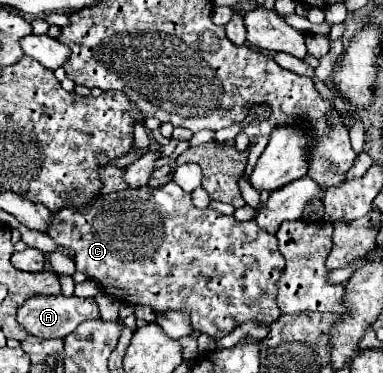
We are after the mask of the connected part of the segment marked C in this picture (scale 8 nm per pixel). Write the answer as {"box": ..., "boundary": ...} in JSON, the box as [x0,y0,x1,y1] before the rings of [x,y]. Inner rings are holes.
{"box":[47,182,285,340],"boundary":[[[169,182],[169,184],[163,184],[163,186],[157,186],[157,188],[149,188],[149,186],[141,186],[141,188],[129,188],[129,190],[123,190],[123,192],[113,192],[113,194],[101,194],[101,196],[95,196],[95,200],[91,204],[85,204],[83,208],[61,208],[59,212],[53,212],[53,218],[51,218],[51,226],[47,228],[47,234],[55,240],[57,246],[61,248],[67,248],[75,254],[75,266],[79,272],[87,274],[91,280],[99,282],[103,292],[107,296],[113,296],[115,300],[119,302],[127,302],[131,306],[137,306],[137,304],[147,304],[153,308],[155,314],[161,314],[161,312],[167,312],[167,310],[185,310],[185,314],[189,316],[191,320],[191,328],[201,332],[201,334],[207,334],[211,336],[213,340],[221,340],[223,336],[227,336],[235,326],[243,324],[243,322],[255,322],[255,324],[271,324],[275,322],[281,312],[279,312],[279,306],[277,306],[277,280],[279,276],[283,274],[283,268],[285,268],[285,260],[277,248],[277,236],[269,234],[269,232],[263,232],[263,228],[259,228],[255,224],[255,220],[247,220],[247,222],[239,222],[235,220],[233,216],[223,216],[211,208],[205,208],[205,210],[199,210],[193,206],[191,202],[191,194],[187,194],[183,188],[179,188],[175,182]]]}

